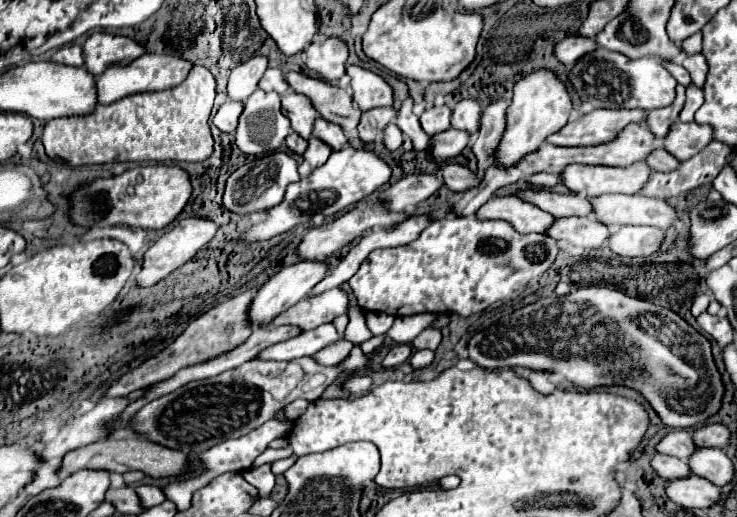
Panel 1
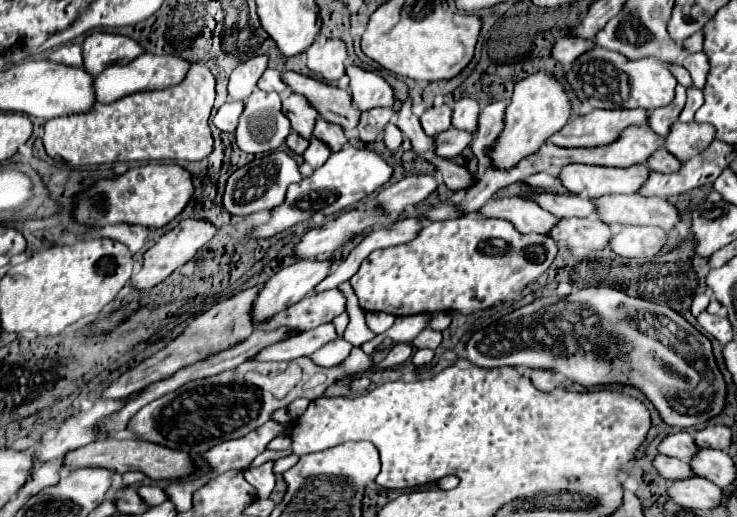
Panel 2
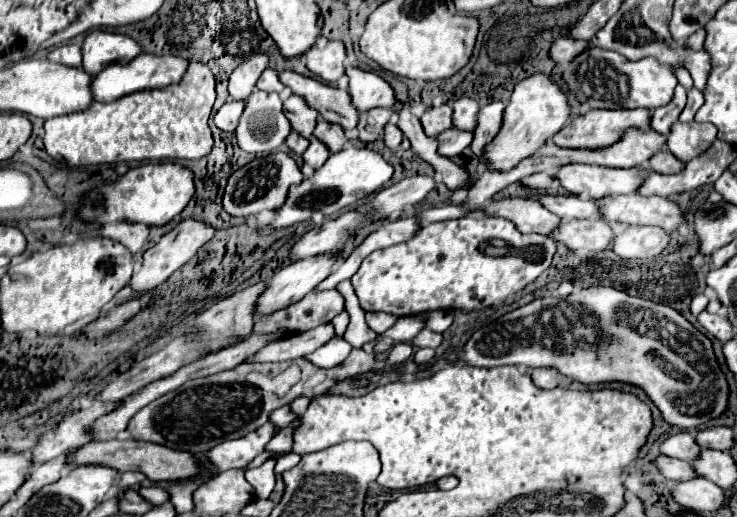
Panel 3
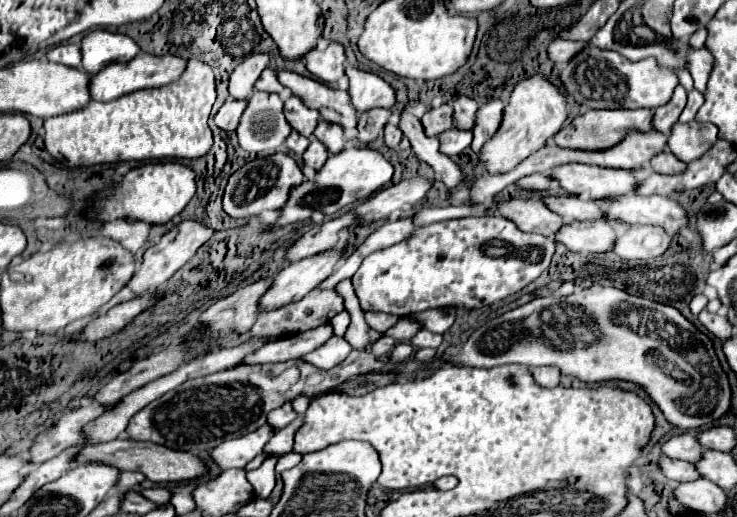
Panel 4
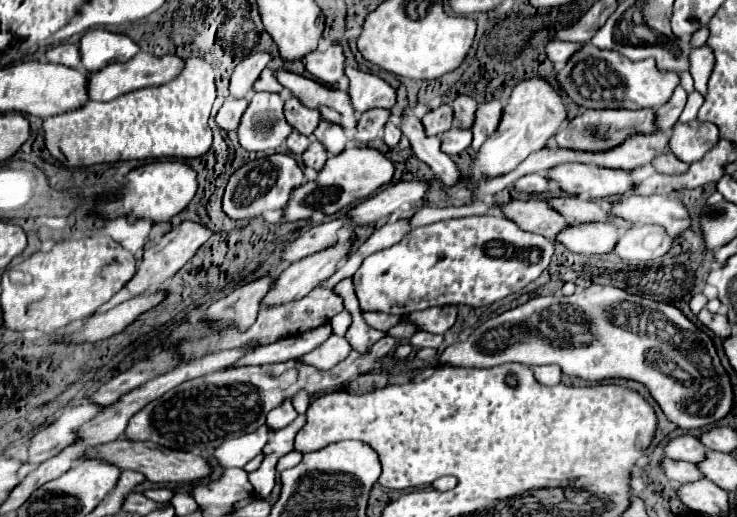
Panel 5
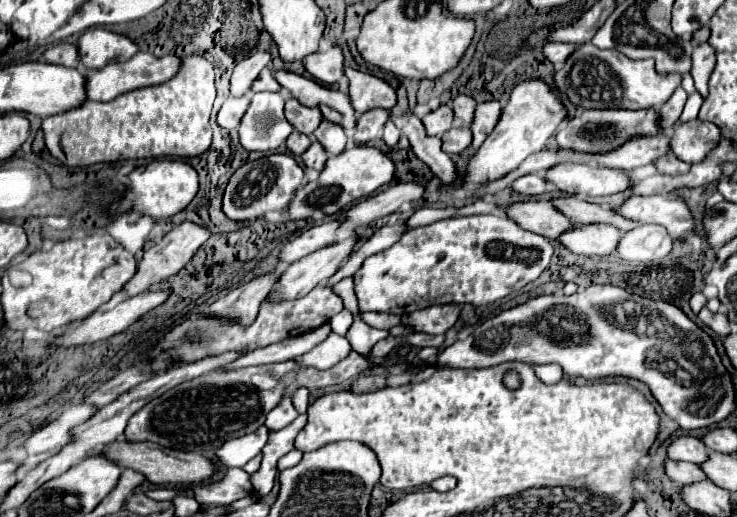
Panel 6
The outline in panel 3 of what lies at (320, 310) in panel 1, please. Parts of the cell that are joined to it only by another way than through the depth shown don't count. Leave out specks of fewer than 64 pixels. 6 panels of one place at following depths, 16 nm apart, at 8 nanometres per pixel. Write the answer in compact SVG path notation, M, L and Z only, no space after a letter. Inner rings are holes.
M336 290L312 292L304 296L300 302L290 304L288 308L274 312L272 316L260 318L254 324L254 332L276 332L286 328L290 332L312 330L320 324L332 322L334 316L344 312L344 296Z

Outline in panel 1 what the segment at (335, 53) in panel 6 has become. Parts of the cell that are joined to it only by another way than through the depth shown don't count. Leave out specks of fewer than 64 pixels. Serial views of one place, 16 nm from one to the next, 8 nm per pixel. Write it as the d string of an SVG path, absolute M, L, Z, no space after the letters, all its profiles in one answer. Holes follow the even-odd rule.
M328 36L322 42L312 42L306 50L306 66L326 82L336 82L344 76L348 46L338 36Z

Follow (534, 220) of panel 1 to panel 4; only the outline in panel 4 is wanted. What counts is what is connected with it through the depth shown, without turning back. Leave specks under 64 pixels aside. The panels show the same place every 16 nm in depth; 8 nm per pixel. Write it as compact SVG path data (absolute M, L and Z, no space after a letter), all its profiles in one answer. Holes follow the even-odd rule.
M510 198L502 202L492 202L488 212L500 214L512 220L522 232L536 232L542 236L554 236L554 232L562 226L562 218L550 212L540 200L520 200Z

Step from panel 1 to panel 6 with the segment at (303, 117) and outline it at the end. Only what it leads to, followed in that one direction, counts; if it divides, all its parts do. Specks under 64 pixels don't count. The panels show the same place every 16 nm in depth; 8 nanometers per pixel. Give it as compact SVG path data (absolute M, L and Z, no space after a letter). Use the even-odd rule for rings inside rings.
M294 98L286 100L284 112L286 112L288 122L290 122L298 132L302 132L302 134L306 134L306 136L310 136L310 134L318 128L318 124L322 122L322 114L320 114L318 108L308 108L308 106L300 104L300 102L294 100Z

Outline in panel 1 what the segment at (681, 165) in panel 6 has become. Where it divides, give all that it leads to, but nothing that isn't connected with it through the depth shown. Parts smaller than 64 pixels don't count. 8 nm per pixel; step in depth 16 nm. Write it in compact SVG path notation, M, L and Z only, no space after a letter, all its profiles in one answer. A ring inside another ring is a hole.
M656 148L654 152L650 152L650 156L646 158L646 164L652 170L662 170L662 172L678 168L678 160L672 154L668 154L664 148Z

